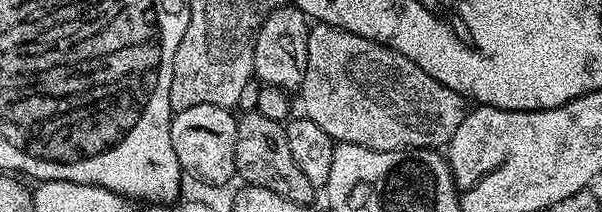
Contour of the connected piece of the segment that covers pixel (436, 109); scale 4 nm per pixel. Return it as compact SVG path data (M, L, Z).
M319 23L308 30L308 58L298 96L304 100L303 112L311 121L318 123L318 127L322 127L333 141L354 143L374 151L439 150L447 146L454 131L458 131L458 123L462 123L466 112L465 98L438 83L438 79L426 75L426 71L422 71L418 63L406 59L406 55L362 35Z

